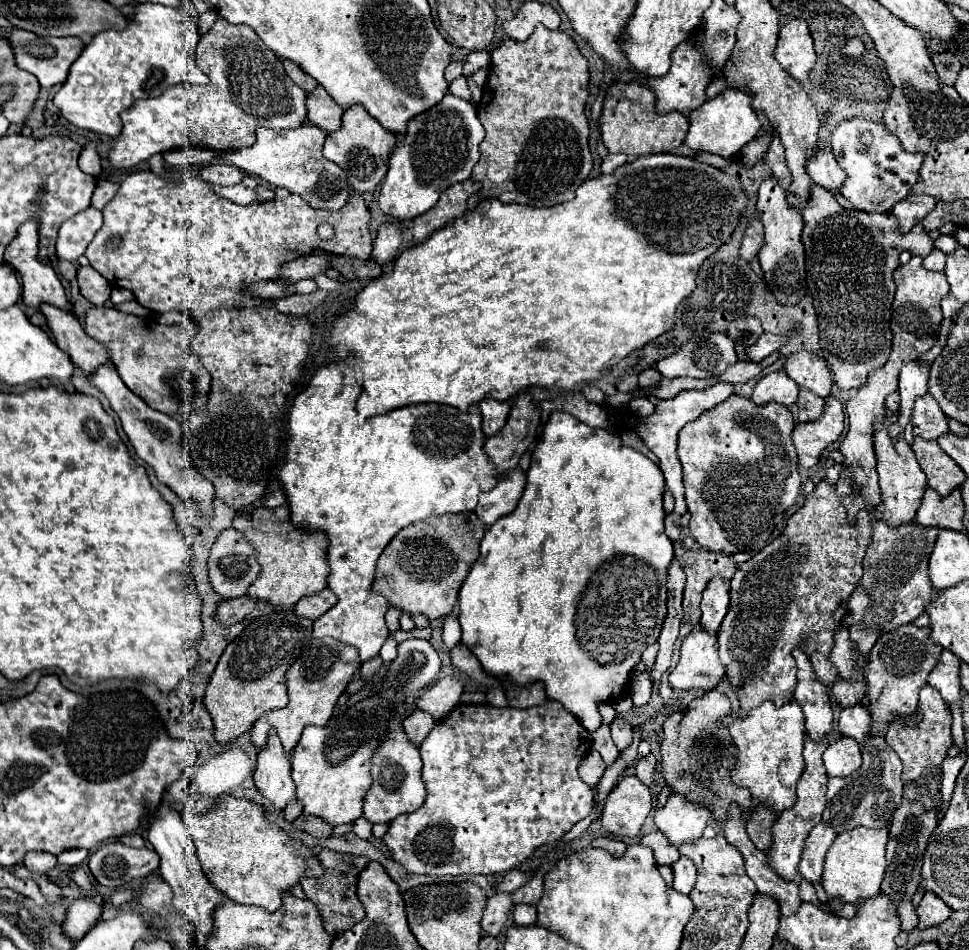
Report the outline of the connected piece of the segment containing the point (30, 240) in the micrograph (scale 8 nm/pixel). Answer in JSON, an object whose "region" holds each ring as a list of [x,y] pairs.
{"region":[[[28,219],[18,227],[18,235],[6,247],[4,259],[10,265],[14,265],[16,271],[20,273],[20,277],[22,277],[22,283],[24,283],[22,285],[22,299],[24,299],[26,305],[38,307],[40,303],[52,303],[52,305],[58,305],[62,309],[70,309],[72,311],[72,305],[68,303],[68,299],[64,295],[64,287],[62,287],[56,271],[48,263],[38,259],[38,223],[34,219]]]}

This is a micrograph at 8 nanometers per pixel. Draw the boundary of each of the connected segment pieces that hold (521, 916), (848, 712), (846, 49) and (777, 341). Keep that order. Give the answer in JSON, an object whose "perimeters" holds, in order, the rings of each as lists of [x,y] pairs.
{"perimeters":[[[[516,905],[512,909],[512,917],[514,917],[514,925],[528,927],[536,923],[536,909],[532,905]]],[[[854,705],[854,707],[846,707],[840,711],[840,721],[838,721],[838,731],[846,737],[856,739],[858,743],[864,743],[868,739],[872,739],[870,733],[870,713],[864,705]]],[[[860,37],[848,39],[846,45],[842,47],[842,53],[848,55],[848,57],[852,57],[852,59],[858,59],[862,55],[862,51],[864,51],[864,41]]],[[[762,333],[760,339],[746,349],[750,361],[762,361],[764,357],[772,355],[774,351],[780,351],[784,345],[786,345],[788,337],[784,335],[772,335],[772,333]]]]}

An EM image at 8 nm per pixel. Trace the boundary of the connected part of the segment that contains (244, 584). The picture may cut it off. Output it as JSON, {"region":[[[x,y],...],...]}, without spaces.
{"region":[[[226,529],[218,535],[218,539],[212,545],[212,553],[208,559],[208,569],[210,569],[210,583],[216,593],[220,593],[224,599],[234,599],[246,595],[246,589],[256,581],[260,573],[260,563],[256,561],[256,551],[248,545],[248,539],[236,531],[236,529]]]}

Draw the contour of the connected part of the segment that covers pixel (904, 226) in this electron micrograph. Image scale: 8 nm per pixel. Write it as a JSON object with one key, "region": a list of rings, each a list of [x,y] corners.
{"region":[[[908,197],[904,201],[898,201],[892,207],[892,213],[898,217],[900,221],[900,231],[906,233],[912,229],[912,225],[916,225],[916,221],[922,221],[926,217],[928,211],[932,211],[936,205],[934,197]]]}

